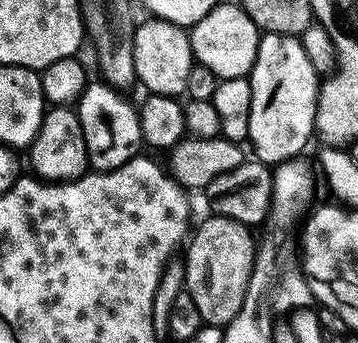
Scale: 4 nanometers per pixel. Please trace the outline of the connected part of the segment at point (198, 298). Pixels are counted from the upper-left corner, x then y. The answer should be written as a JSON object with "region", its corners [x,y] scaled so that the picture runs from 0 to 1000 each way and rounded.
{"region":[[[587,627],[587,636],[547,668],[517,717],[517,851],[536,860],[573,945],[628,953],[648,930],[659,930],[670,895],[682,895],[693,825],[709,787],[715,691],[709,703],[698,682],[707,679],[701,659],[606,627]]]}

